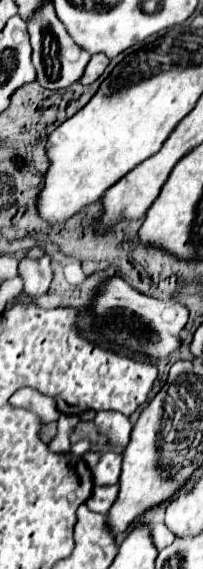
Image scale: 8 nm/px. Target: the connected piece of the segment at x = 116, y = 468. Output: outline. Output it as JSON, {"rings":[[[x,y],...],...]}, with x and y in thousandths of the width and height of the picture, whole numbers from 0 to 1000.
{"rings":[[[562,793],[512,796],[493,803],[493,810],[483,810],[483,817],[453,828],[463,849],[473,852],[552,852],[552,849],[581,849],[581,838],[591,838],[591,810],[601,810],[601,800],[591,796],[562,796]]]}

